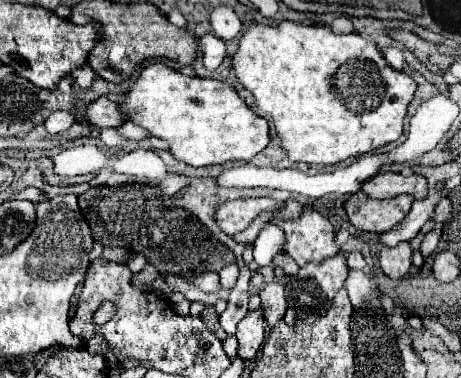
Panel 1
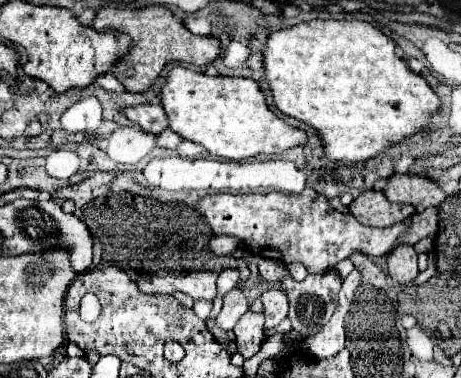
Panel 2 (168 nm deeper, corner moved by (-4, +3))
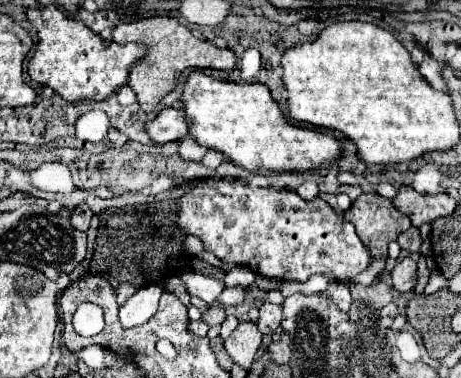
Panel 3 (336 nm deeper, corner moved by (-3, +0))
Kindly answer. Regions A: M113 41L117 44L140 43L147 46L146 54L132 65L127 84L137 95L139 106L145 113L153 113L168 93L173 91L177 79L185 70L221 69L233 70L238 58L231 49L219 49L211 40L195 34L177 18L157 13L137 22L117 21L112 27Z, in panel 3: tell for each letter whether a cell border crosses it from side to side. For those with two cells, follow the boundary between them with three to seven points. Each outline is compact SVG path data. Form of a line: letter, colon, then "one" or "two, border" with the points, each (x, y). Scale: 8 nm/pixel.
A: one

